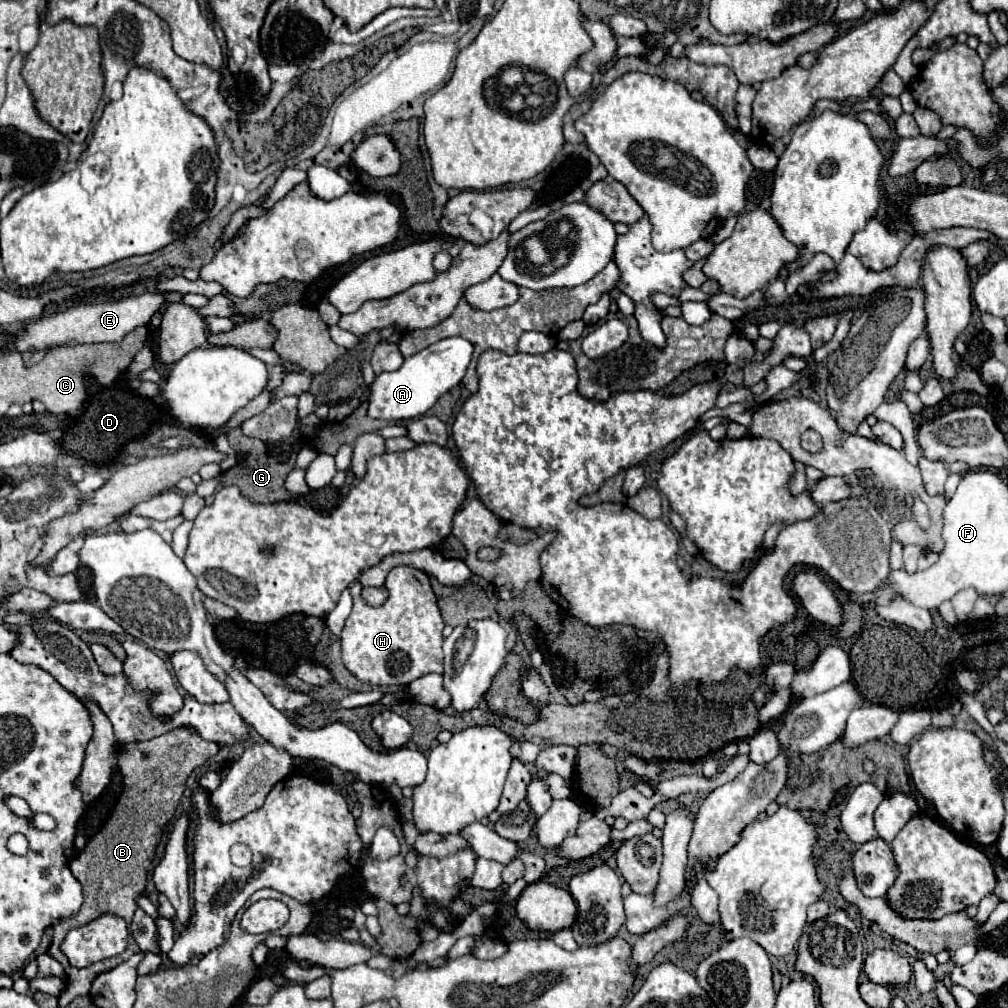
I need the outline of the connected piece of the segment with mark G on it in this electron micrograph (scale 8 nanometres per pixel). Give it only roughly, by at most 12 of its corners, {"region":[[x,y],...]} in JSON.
{"region":[[229,433],[239,461],[221,473],[217,489],[241,487],[253,503],[291,501],[285,477],[293,455],[281,463],[263,441]]}

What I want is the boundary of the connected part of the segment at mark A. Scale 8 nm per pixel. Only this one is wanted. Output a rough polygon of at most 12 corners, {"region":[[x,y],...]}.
{"region":[[449,337],[377,375],[369,417],[425,415],[461,383],[471,341]]}

